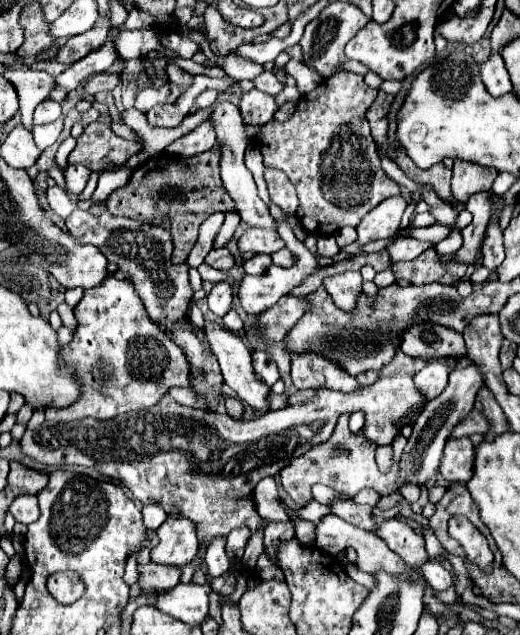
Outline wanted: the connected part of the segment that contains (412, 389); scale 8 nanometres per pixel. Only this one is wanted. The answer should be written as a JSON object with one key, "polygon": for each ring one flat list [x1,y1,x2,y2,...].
{"polygon":[[403,371,393,373,389,377,381,377,375,385,363,387,357,393,339,393,331,389,319,389,319,395,311,403,285,407,279,411,267,411,263,417,255,421,235,421,229,415,183,407,183,405,177,405,169,395,165,395,155,407,147,411,125,413,125,415,115,417,113,421,111,419,97,421,91,417,83,421,73,421,73,423,43,421,33,431,25,429,21,447,23,447,23,453,47,465,69,463,69,465,93,467,107,477,119,479,133,493,133,497,139,499,143,505,149,505,149,501,157,501,157,505,161,505,167,513,179,511,183,517,191,519,197,525,197,539,201,547,207,549,215,537,227,537,233,529,247,527,251,533,257,533,267,527,267,523,259,517,255,509,255,501,253,501,255,485,263,477,279,473,291,459,307,453,313,445,327,441,335,429,339,415,365,411,367,413,367,421,363,427,365,437,369,441,375,441,377,445,389,445,393,437,401,433,401,429,397,429,393,421,397,421,397,417,405,417,409,409,413,409,413,417,417,417,425,403,427,403,427,397,413,385,413,375,403,373]]}

